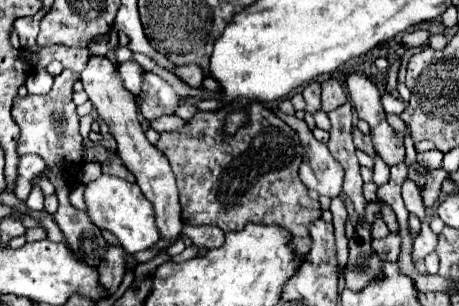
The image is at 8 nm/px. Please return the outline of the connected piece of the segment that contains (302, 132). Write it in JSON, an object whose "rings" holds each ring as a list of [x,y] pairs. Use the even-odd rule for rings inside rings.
{"rings":[[[276,110],[276,114],[288,126],[292,126],[292,130],[296,130],[296,134],[300,136],[300,144],[304,146],[304,162],[300,164],[300,170],[298,170],[300,180],[310,190],[316,190],[322,196],[328,196],[328,198],[340,196],[342,192],[340,184],[344,178],[344,170],[340,168],[336,158],[328,152],[324,144],[320,144],[314,138],[314,134],[308,130],[304,120],[298,120],[296,116],[280,114],[280,110]]]}

